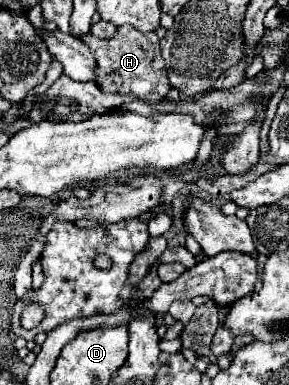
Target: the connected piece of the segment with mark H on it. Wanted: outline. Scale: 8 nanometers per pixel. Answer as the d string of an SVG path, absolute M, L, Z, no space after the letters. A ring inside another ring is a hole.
M123 25L117 29L115 37L109 41L89 37L89 41L85 43L95 53L97 85L101 85L105 93L127 93L127 95L135 93L137 97L143 97L147 101L161 101L169 93L171 85L167 81L165 63L161 57L161 45L155 33L141 33L133 29L131 25ZM133 83L143 83L143 91L141 89L135 91Z

